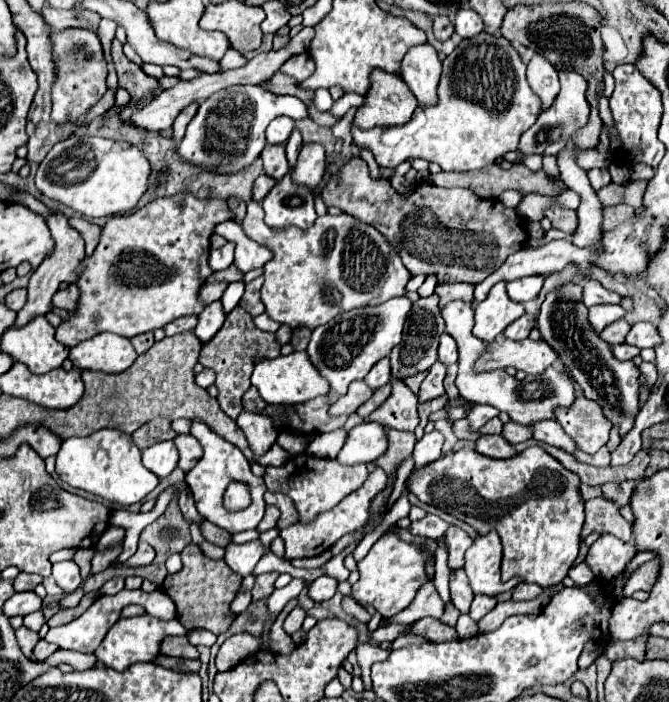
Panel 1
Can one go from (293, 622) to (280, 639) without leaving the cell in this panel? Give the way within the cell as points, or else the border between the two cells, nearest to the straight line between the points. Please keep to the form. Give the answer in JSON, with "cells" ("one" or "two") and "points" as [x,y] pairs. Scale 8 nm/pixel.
{"cells":"two","points":[[291,636],[287,634],[287,632],[285,632],[283,624],[288,614],[297,606]]}

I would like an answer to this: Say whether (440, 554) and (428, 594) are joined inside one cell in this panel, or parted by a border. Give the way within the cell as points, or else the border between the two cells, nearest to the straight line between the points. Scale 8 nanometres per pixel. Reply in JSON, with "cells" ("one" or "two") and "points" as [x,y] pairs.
{"cells":"two","points":[[432,556],[435,559],[435,577],[433,582],[435,582],[437,592],[439,592],[439,596],[444,603]]}

